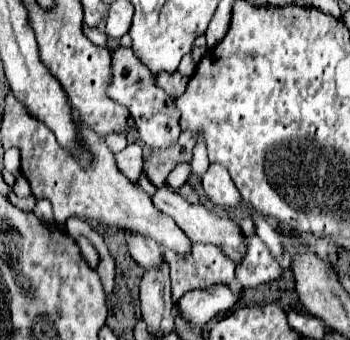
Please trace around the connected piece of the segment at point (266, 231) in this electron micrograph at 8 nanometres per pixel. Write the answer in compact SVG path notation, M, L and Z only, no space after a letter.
M260 215L252 217L254 225L256 225L256 235L266 243L266 247L270 249L270 253L274 255L276 261L280 261L284 257L284 243L282 243L282 235Z

